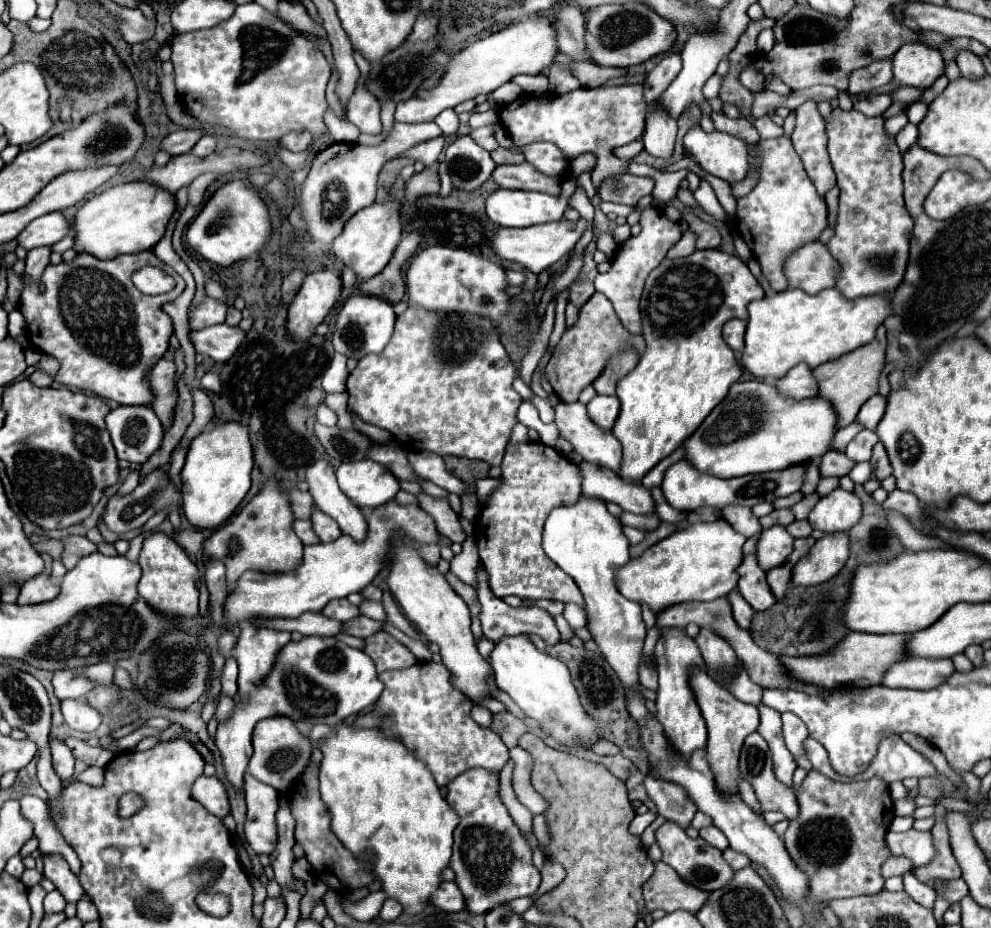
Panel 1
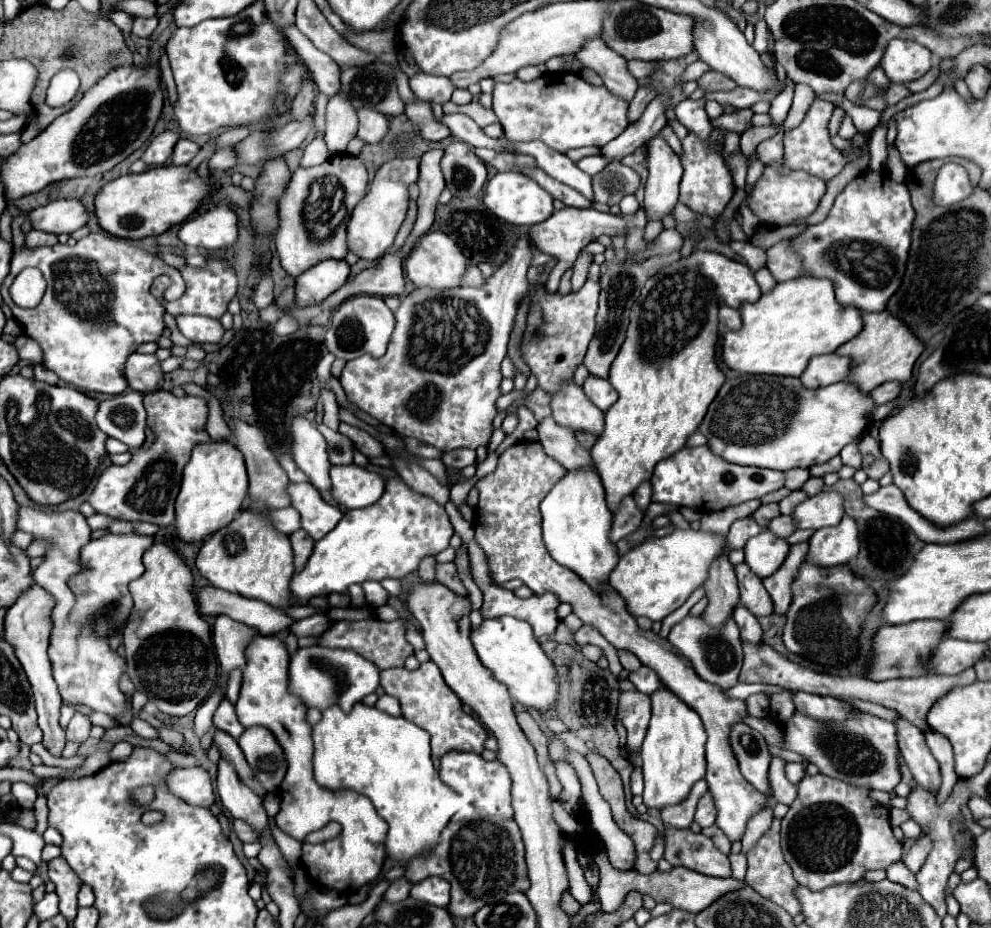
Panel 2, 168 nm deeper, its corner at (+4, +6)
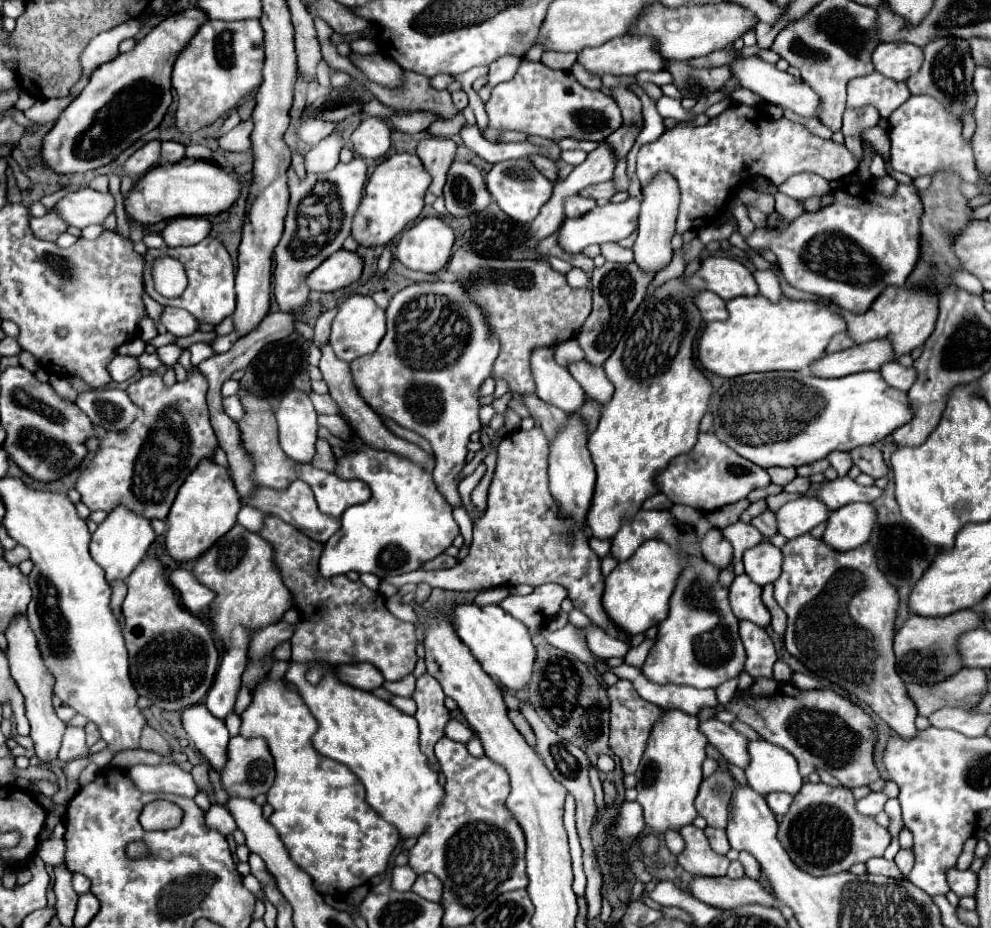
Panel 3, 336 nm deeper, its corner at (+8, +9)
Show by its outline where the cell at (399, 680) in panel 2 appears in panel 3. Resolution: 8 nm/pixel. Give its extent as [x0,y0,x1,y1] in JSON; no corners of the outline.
[413,673,451,773]

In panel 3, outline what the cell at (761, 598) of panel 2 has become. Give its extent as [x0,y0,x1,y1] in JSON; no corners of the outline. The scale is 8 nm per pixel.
[729,575,771,627]

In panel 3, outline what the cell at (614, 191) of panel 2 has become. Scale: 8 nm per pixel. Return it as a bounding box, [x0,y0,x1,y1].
[581,179,617,201]

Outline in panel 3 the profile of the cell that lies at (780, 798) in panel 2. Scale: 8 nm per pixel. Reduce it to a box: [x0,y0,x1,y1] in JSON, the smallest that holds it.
[765,793,793,815]

